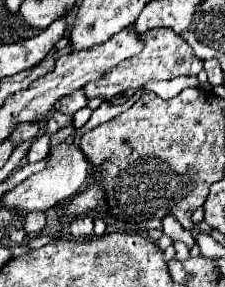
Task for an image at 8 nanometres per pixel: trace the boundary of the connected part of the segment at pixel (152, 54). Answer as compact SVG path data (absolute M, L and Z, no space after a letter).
M152 28L152 30L144 32L142 36L144 36L144 48L142 48L140 54L120 62L116 68L112 68L98 82L84 86L84 92L86 92L88 98L100 96L102 100L110 100L112 96L122 94L130 88L138 90L146 82L152 82L152 80L172 80L176 76L192 76L192 74L196 76L202 70L202 60L198 60L192 54L192 48L172 28Z

